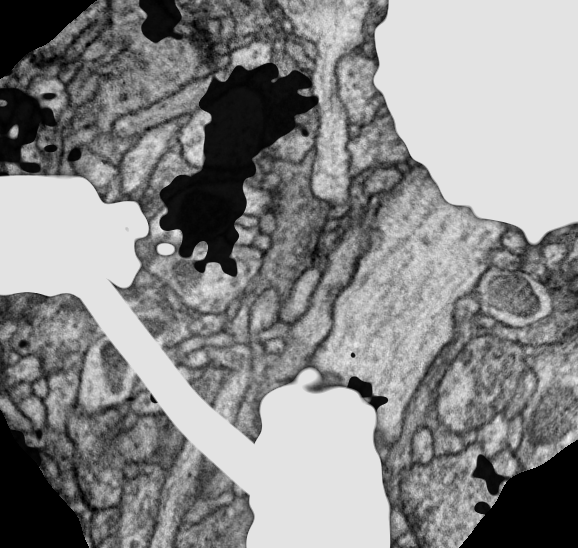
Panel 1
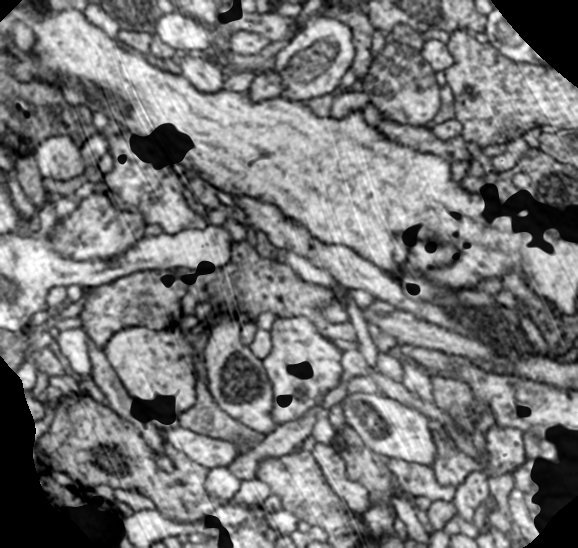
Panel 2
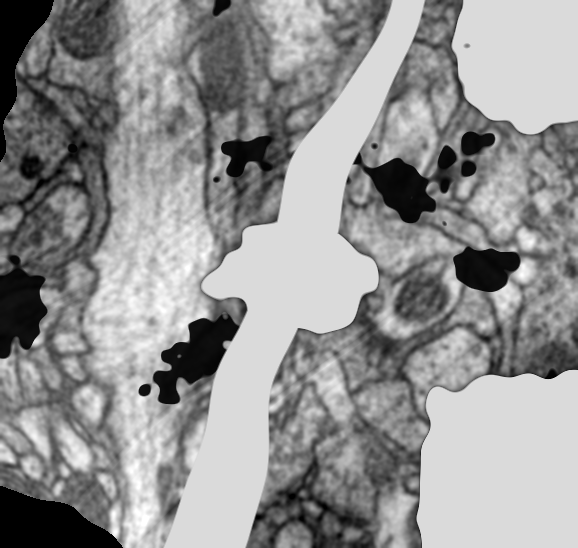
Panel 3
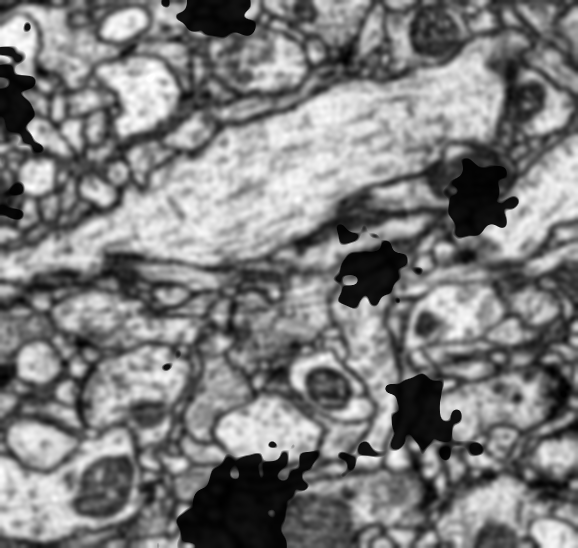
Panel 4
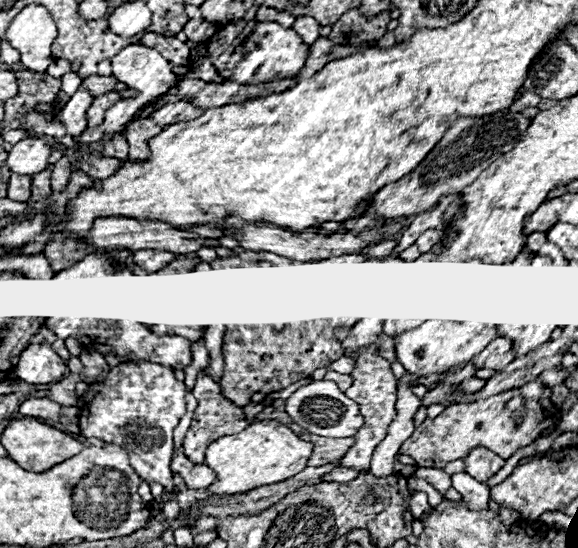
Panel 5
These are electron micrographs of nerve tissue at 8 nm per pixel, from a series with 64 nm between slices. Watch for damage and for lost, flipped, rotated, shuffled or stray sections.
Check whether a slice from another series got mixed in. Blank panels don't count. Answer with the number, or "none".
none

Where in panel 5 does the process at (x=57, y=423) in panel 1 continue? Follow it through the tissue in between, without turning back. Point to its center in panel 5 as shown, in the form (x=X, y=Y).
(x=500, y=354)

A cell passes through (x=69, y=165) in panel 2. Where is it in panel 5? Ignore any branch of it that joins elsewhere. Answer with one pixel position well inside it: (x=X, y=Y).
(x=42, y=365)

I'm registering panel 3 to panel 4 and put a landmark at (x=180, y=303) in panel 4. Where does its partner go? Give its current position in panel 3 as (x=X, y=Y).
(x=283, y=398)

